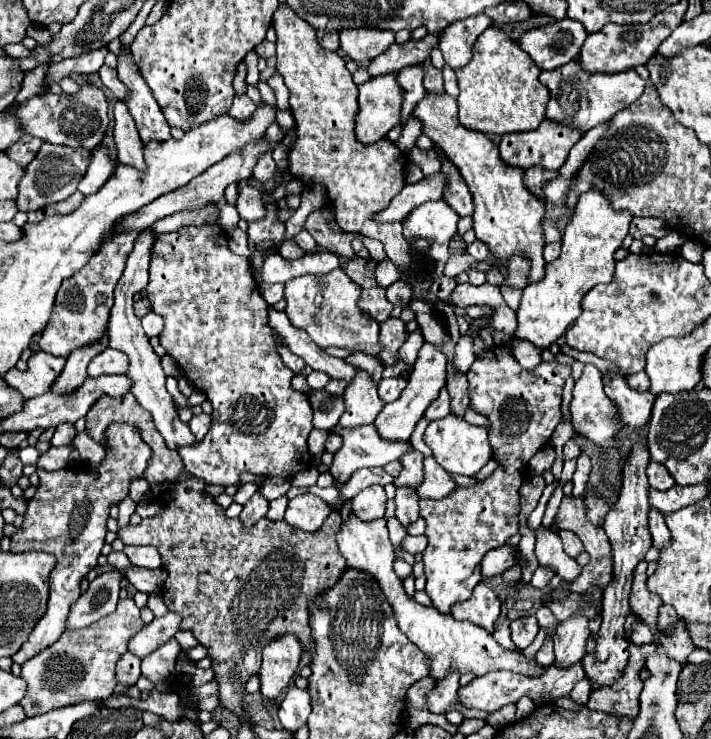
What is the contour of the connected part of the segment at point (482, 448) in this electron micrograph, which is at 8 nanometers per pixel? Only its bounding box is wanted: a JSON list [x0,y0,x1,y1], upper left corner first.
[423,413,491,477]

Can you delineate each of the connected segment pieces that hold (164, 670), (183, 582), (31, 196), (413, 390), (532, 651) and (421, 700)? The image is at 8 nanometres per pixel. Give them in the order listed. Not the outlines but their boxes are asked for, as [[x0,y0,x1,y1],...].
[[141,639,181,685],[87,393,347,715],[17,143,89,213],[373,343,447,441],[521,628,547,658],[406,676,435,709]]

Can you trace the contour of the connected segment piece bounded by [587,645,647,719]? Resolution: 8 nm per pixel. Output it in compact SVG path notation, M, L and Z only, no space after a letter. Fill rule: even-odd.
M629 645L629 651L631 657L623 671L623 677L615 685L593 691L587 703L589 709L611 713L615 717L635 719L635 713L639 713L639 689L643 689L639 673L643 669L643 653L647 653L647 649Z

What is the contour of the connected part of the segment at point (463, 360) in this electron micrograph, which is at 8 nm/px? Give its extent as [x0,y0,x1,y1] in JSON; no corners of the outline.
[455,337,475,373]

